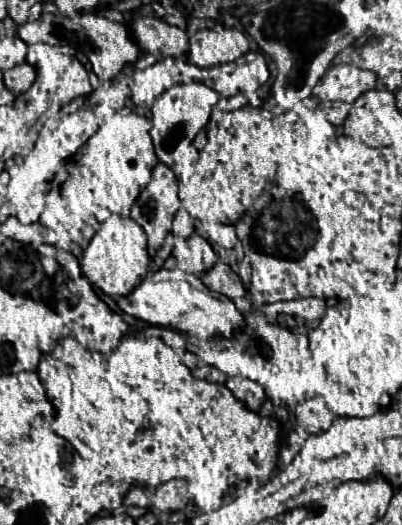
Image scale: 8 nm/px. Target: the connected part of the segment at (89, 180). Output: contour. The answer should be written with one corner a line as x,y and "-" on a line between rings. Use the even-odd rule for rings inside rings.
122,108
122,112
108,114
94,136
86,140
86,144
76,152
74,166
76,172
68,176
62,184
62,194
68,200
68,210
80,214
84,220
74,226
72,238
86,248
90,236
100,228
100,224
112,216
130,216
130,208
138,198
138,192
146,188
150,182
152,168
158,164
154,156
154,148
150,144
148,120
144,116
134,114
130,108

